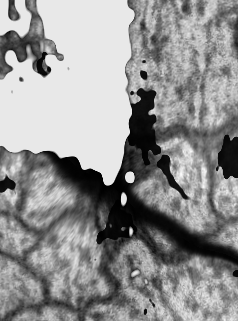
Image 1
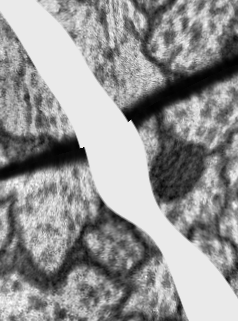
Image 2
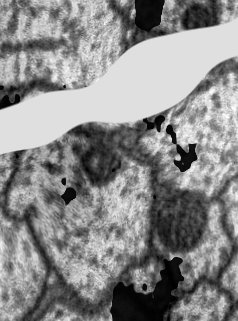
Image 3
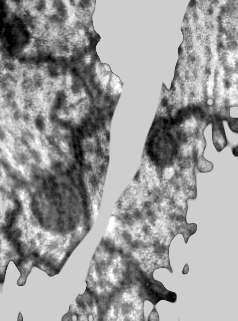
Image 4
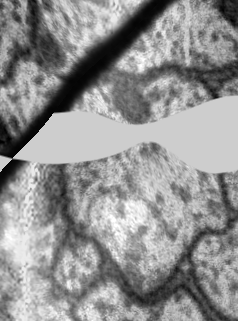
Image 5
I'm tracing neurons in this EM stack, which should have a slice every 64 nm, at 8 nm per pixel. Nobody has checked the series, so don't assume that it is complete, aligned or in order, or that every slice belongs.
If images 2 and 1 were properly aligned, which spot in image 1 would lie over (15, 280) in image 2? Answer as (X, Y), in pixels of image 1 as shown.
(194, 269)

